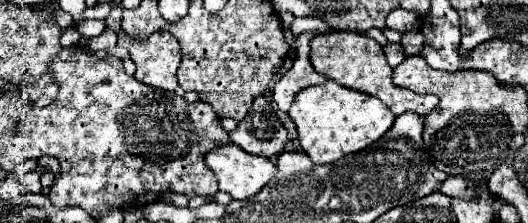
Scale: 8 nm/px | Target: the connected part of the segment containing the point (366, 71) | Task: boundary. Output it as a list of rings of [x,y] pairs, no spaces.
[[[336,31],[322,33],[310,41],[310,47],[312,47],[310,61],[318,73],[326,75],[328,79],[334,79],[336,83],[340,83],[344,87],[378,97],[394,115],[414,111],[414,113],[426,117],[440,101],[436,95],[418,95],[404,87],[396,87],[392,83],[392,67],[386,63],[386,55],[384,55],[382,47],[378,45],[378,41],[374,41],[366,35],[336,33]]]

